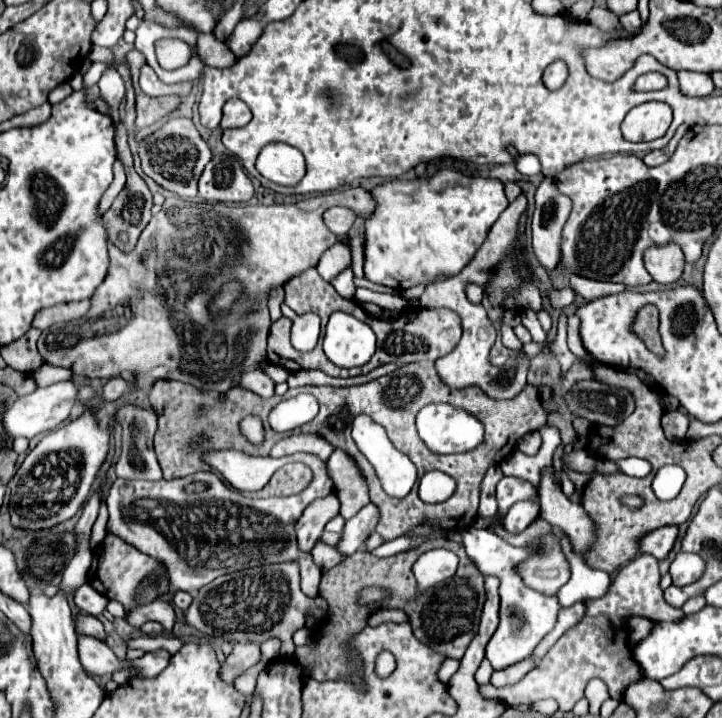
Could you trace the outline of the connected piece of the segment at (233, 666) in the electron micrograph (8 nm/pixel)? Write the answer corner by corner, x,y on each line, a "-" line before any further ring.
235,644
233,652
221,664
219,678
227,684
233,684
235,678
251,666
255,666
255,644

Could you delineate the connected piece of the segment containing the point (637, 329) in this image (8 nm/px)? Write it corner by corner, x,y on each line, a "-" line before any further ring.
643,306
637,312
637,318
633,322
633,332
645,343
645,346
653,354
665,354
663,346
661,346
661,338
659,338
659,320
657,320
657,308
655,306

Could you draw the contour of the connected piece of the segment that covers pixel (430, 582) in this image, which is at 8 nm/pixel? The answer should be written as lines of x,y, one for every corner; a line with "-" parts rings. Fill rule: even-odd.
429,550
419,556
415,562
415,580
417,592
425,592
435,584
451,578
457,572
459,558
451,550

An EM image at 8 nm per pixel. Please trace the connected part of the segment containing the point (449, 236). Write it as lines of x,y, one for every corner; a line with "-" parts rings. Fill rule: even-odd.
439,170
431,178
387,180
371,190
375,210
365,218
365,278
397,290
435,280
437,276
459,274
485,242
489,228
507,208
503,182
497,178
465,176
455,170

